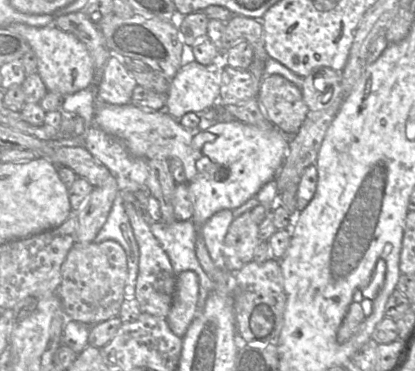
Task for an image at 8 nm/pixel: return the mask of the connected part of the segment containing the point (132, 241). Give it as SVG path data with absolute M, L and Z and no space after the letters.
M122 194L113 201L108 218L93 242L114 240L124 249L127 256L128 278L124 289L126 299L135 298L136 283L139 269L139 247L132 226L125 212Z

